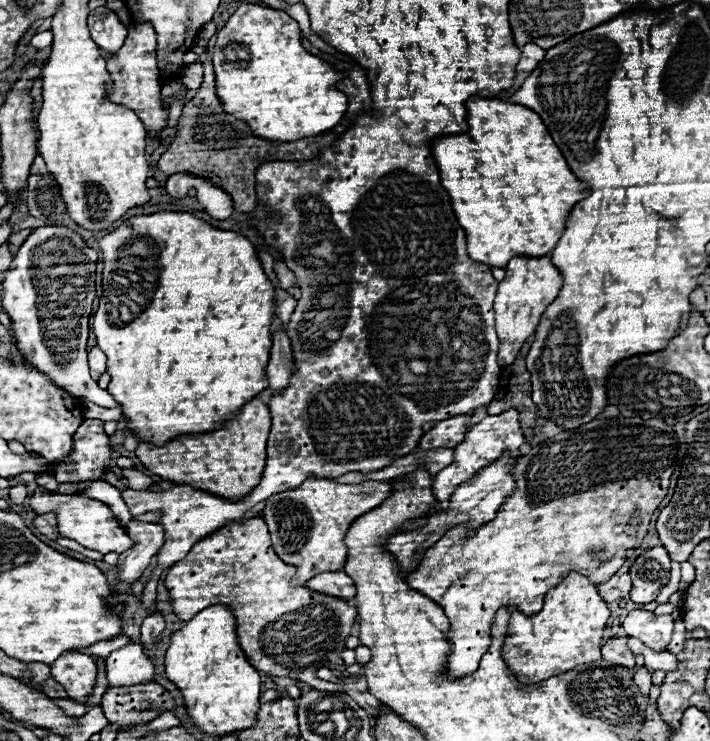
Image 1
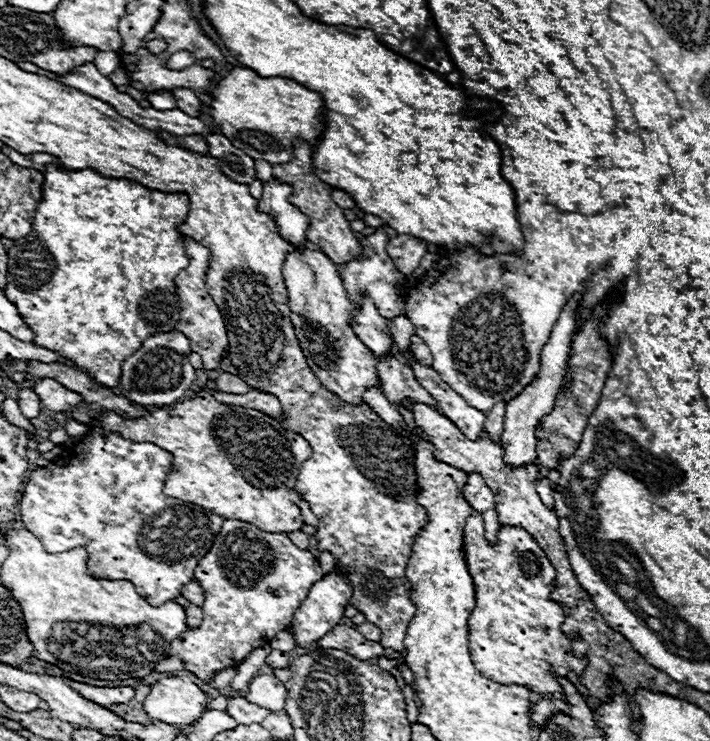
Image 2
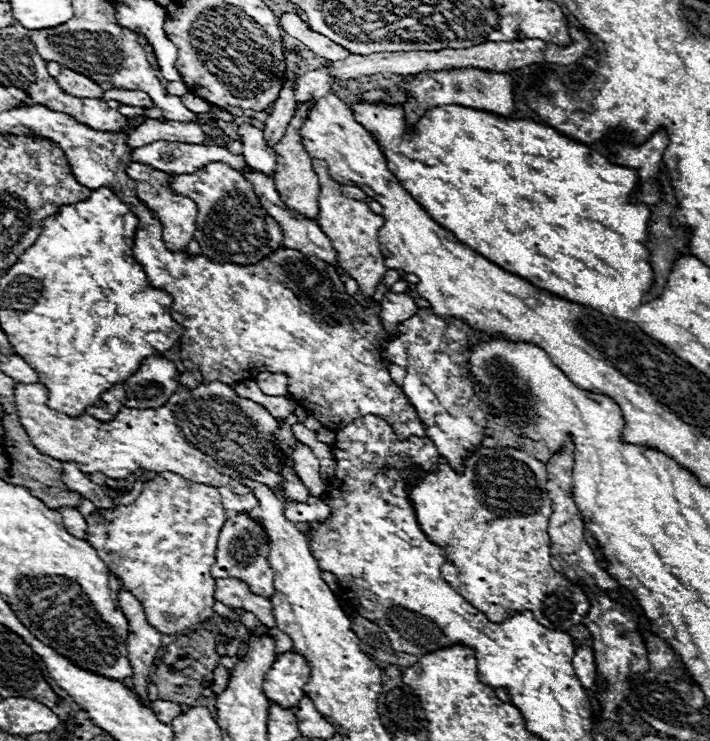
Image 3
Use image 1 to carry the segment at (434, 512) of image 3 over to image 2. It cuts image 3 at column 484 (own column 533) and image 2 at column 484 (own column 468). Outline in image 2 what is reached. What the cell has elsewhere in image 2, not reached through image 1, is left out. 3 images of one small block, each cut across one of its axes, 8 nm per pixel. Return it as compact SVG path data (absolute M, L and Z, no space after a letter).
M474 510L464 524L464 558L476 590L476 606L468 618L470 652L476 668L498 684L522 684L530 692L542 694L560 692L552 672L566 676L572 670L580 676L588 660L574 656L572 640L560 628L564 610L550 600L556 570L540 544L524 528L504 524L498 542L488 544L482 516Z

